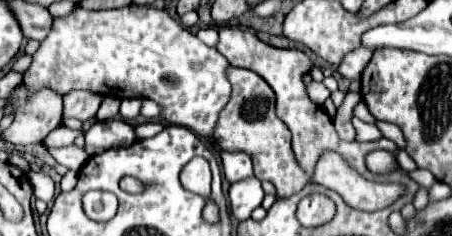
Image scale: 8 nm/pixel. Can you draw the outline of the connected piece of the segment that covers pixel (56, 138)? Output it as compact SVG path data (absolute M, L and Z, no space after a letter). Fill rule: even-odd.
M57 126L47 138L45 138L45 142L43 144L47 144L47 146L69 146L69 144L73 144L73 140L82 134L81 130L71 130L71 128L67 128L67 126Z

